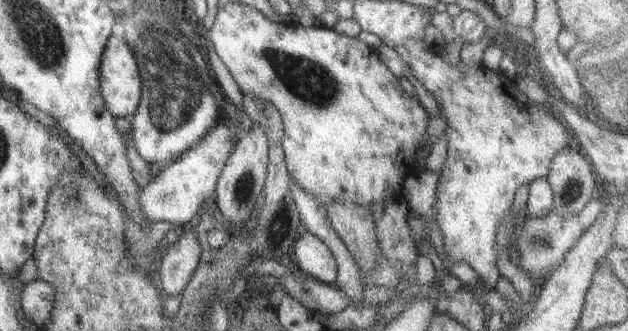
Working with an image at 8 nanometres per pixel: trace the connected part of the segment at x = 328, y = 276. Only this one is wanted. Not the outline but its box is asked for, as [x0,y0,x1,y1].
[292,232,338,284]

